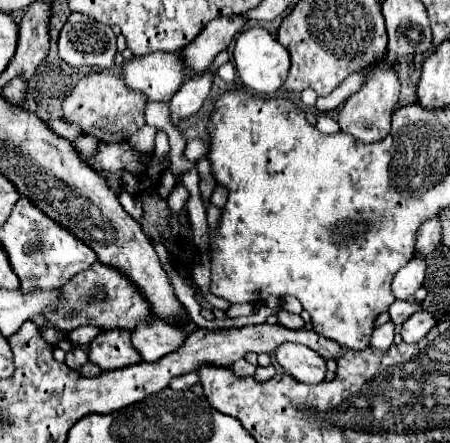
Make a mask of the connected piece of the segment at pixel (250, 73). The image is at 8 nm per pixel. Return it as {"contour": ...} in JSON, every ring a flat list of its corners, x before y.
{"contour":[[261,26,243,30,237,40,235,40,235,50,233,50,233,60,235,60,235,68,237,74,241,78,241,82,259,92,259,94,273,94,277,92,289,72,289,52]]}

